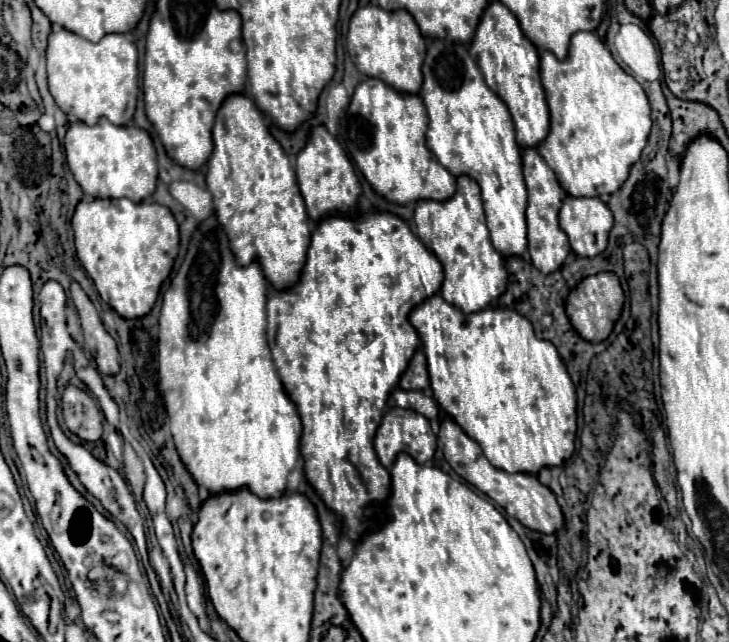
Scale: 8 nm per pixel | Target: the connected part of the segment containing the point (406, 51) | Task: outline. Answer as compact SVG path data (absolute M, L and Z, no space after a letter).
M366 4L358 8L348 24L346 48L356 68L372 78L380 78L400 92L420 92L422 60L426 56L426 42L414 18L406 10L386 12L380 6Z

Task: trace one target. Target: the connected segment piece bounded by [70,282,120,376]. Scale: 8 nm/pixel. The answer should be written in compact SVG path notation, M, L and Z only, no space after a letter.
M74 282L70 288L70 296L76 304L76 310L80 314L82 322L82 332L84 332L84 346L90 350L90 354L96 360L98 372L104 376L114 376L120 372L120 362L118 362L118 348L114 338L104 330L100 316L90 302L90 298L82 292L82 288Z

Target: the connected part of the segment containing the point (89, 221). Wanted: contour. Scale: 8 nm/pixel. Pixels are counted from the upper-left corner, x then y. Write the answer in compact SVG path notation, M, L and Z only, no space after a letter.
M84 196L72 216L72 228L78 260L94 280L102 300L122 318L146 316L178 254L180 236L172 212L156 202Z

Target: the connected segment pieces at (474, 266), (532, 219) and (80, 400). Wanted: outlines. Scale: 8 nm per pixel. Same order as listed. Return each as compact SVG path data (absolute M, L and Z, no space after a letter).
M470 176L456 178L456 194L448 200L420 200L416 206L414 222L418 238L438 256L444 268L444 282L440 288L442 298L460 308L466 314L480 312L492 300L496 300L508 282L508 272L504 266L504 258L492 246L490 234L486 228L486 216L482 208L480 188Z
M524 148L522 152L522 170L524 170L524 180L528 188L528 208L526 208L526 222L528 222L528 252L532 258L532 264L542 272L542 274L552 274L556 272L568 252L568 236L562 232L558 226L558 208L562 204L562 188L556 180L554 170L542 160L536 148Z
M68 386L62 394L62 414L68 430L80 440L100 440L104 414L86 392L76 386Z

